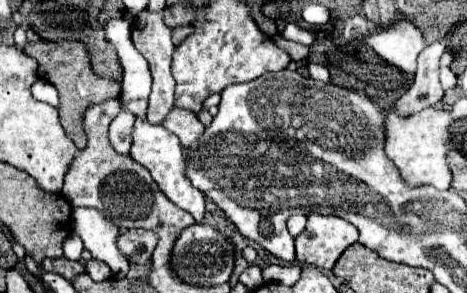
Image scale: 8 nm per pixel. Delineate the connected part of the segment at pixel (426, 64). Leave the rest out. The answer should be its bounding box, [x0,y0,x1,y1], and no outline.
[396,35,446,117]

